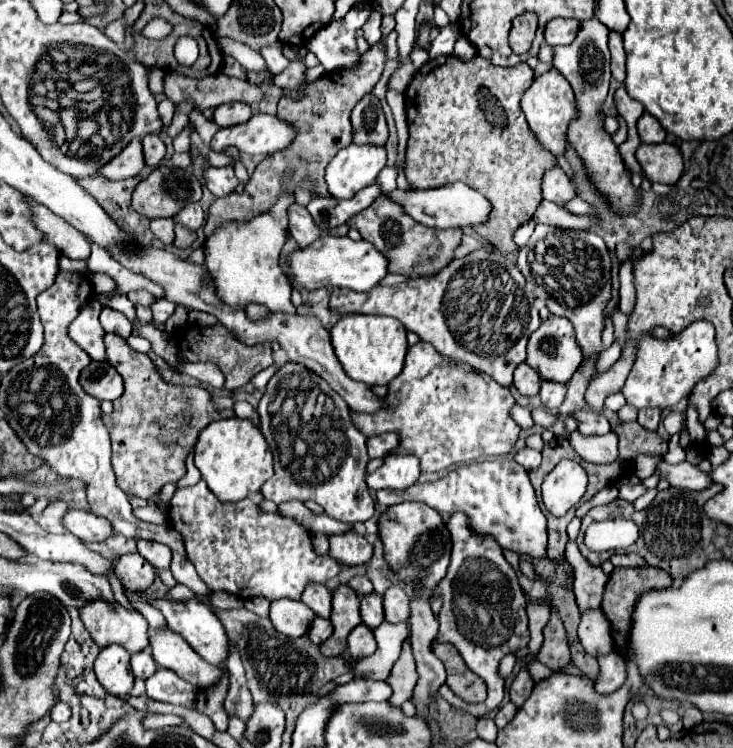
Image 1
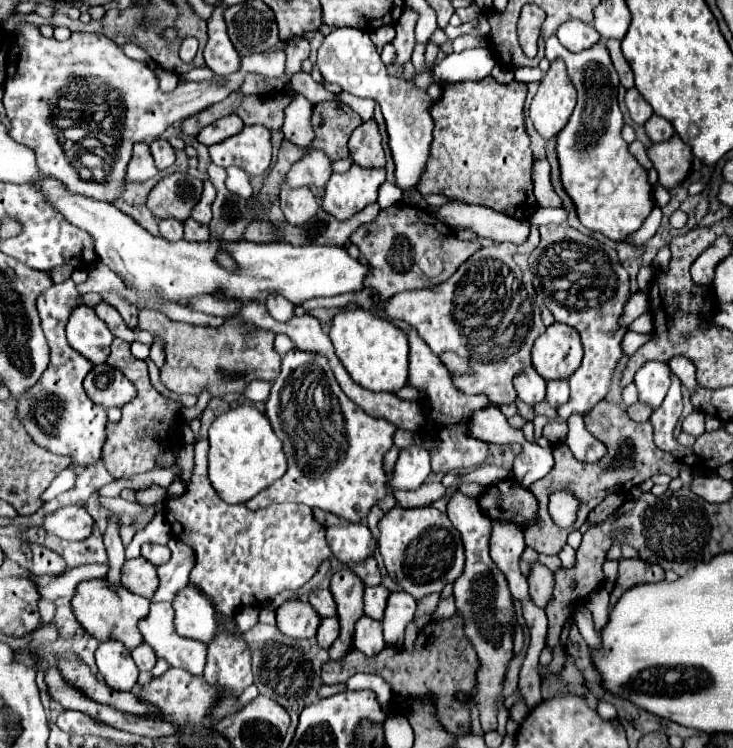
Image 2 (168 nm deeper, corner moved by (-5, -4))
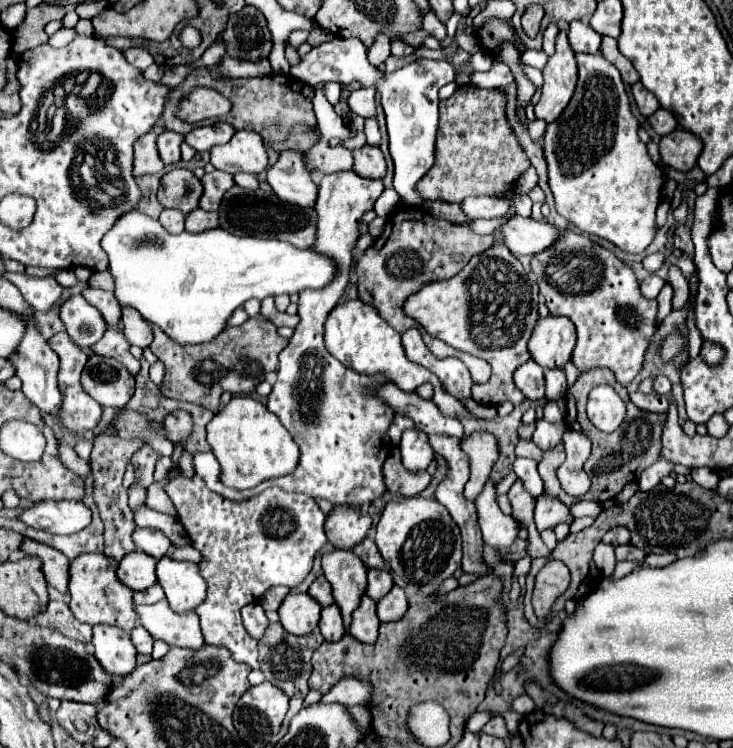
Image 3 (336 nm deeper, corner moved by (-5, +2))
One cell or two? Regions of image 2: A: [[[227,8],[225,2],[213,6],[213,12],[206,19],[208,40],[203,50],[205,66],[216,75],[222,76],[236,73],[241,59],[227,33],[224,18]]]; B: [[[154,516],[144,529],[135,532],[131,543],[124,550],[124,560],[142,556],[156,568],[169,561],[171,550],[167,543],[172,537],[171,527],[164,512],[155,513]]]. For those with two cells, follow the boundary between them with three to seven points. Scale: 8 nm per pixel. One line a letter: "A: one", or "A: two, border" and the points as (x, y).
A: one
B: two, border (166, 545), (156, 542), (144, 542), (139, 549), (141, 555)

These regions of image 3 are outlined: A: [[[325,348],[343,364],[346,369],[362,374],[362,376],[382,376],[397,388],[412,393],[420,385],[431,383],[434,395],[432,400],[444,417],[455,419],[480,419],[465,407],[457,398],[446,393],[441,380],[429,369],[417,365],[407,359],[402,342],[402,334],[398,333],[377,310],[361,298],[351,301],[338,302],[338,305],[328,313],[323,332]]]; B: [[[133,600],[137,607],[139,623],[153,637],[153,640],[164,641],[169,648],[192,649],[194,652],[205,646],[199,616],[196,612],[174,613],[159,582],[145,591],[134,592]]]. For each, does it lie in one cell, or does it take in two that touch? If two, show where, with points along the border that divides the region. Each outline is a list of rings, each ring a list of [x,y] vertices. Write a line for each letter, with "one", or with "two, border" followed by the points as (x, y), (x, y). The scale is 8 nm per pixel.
A: one
B: two, border (165, 599), (163, 598), (153, 603), (143, 603), (137, 607)

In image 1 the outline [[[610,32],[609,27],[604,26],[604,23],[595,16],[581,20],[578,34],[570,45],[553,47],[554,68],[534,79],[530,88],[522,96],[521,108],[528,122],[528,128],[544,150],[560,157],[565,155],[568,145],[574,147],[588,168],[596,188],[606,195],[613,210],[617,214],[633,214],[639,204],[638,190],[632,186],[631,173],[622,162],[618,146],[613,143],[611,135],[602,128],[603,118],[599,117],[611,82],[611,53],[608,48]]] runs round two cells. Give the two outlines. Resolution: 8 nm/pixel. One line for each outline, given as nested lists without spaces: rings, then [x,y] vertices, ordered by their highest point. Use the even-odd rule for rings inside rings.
[[[595,16],[581,20],[578,34],[570,45],[553,47],[553,67],[568,80],[578,104],[579,116],[568,128],[568,144],[582,158],[593,183],[606,195],[613,210],[617,214],[633,214],[639,204],[638,190],[632,186],[631,173],[622,162],[618,146],[613,143],[611,135],[602,128],[603,118],[599,117],[611,82],[611,53],[608,48],[610,32],[609,27]]]
[[[555,68],[536,77],[522,96],[521,108],[536,142],[544,150],[550,151],[552,155],[564,156],[569,145],[567,141],[568,128],[570,128],[570,123],[573,123],[579,116],[574,89],[568,80]]]

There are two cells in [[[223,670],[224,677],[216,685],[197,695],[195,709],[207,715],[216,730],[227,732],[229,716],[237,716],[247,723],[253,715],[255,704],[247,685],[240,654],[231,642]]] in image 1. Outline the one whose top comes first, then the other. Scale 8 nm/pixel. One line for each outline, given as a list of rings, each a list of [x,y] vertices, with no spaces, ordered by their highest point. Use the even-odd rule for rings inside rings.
[[[231,642],[225,669],[229,674],[229,686],[223,702],[225,713],[229,716],[237,716],[242,722],[247,723],[253,715],[255,704],[247,685],[240,654]]]
[[[223,668],[224,677],[208,690],[200,692],[195,700],[195,709],[207,715],[214,723],[214,728],[220,732],[227,732],[229,715],[225,713],[223,702],[229,686],[228,670]]]

